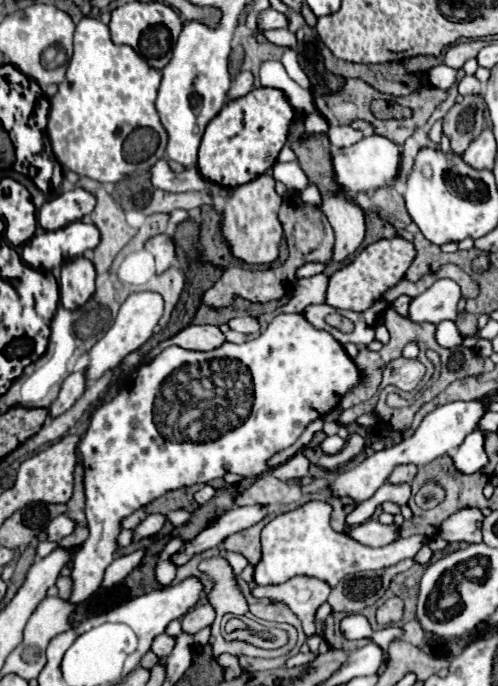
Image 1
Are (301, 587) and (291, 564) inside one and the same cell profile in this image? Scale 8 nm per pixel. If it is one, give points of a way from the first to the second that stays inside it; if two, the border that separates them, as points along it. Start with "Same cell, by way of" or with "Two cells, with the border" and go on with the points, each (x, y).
Two cells, with the border (258, 586), (280, 585), (286, 583), (288, 580), (295, 579), (295, 577), (301, 576), (323, 580), (326, 584), (328, 584), (328, 586), (331, 589)

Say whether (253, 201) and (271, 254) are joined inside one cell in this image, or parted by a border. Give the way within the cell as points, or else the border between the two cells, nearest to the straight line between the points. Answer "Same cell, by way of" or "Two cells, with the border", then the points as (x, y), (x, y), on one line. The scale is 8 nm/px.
Same cell, by way of (264, 227)

